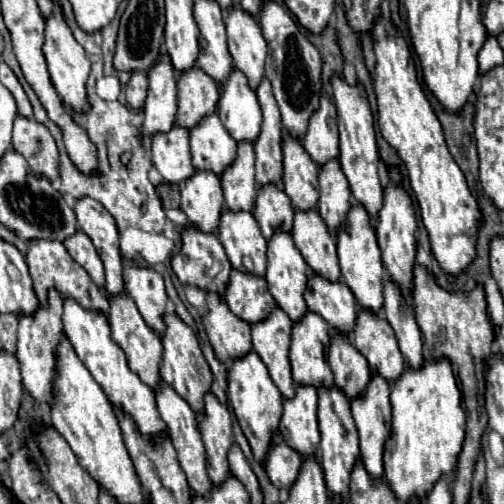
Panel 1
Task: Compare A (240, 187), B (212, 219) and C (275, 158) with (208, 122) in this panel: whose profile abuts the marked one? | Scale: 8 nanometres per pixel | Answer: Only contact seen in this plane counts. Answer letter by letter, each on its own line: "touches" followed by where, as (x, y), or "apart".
A: touches (231, 163)
B: touches (210, 171)
C: apart

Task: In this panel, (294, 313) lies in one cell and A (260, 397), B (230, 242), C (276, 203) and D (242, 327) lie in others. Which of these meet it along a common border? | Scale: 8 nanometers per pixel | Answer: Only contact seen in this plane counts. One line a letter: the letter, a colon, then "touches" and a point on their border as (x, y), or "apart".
A: apart
B: touches (266, 258)
C: touches (278, 232)
D: apart

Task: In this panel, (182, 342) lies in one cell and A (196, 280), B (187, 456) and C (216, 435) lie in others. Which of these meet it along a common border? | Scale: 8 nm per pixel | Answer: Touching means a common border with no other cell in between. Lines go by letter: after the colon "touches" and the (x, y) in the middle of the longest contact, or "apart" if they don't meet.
A: apart
B: touches (180, 396)
C: touches (202, 401)

